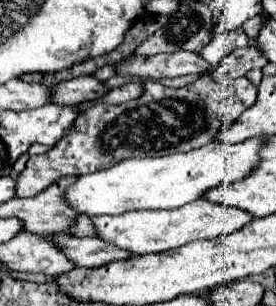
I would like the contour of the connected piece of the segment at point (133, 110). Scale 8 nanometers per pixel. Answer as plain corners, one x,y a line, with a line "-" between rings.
202,74
196,82
184,86
184,88
166,88
158,80
144,80
142,82
142,96
130,102
122,104
106,104
106,102
96,102
86,112
76,120
74,130
62,138
54,148
50,148
46,154
40,156
30,156
24,172
18,176
16,184
16,196
26,198
34,196
46,186
54,184
62,176
82,176
98,170
106,170
120,160
132,158
132,156
166,156
174,152
190,152
200,146
206,146
214,142
218,130
230,126
234,118
238,118
244,110
248,110
258,96
258,88
246,78
226,78
226,82
214,82
210,74

